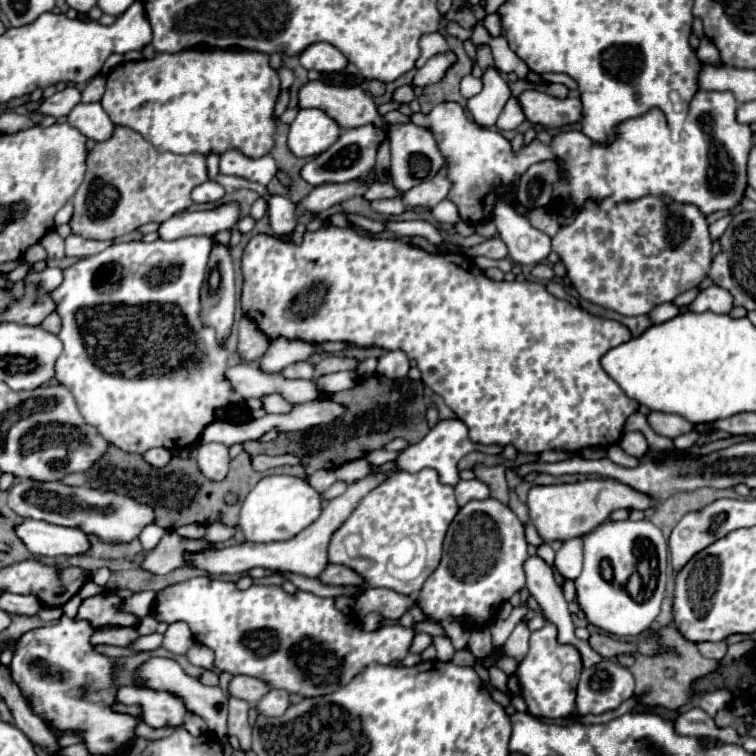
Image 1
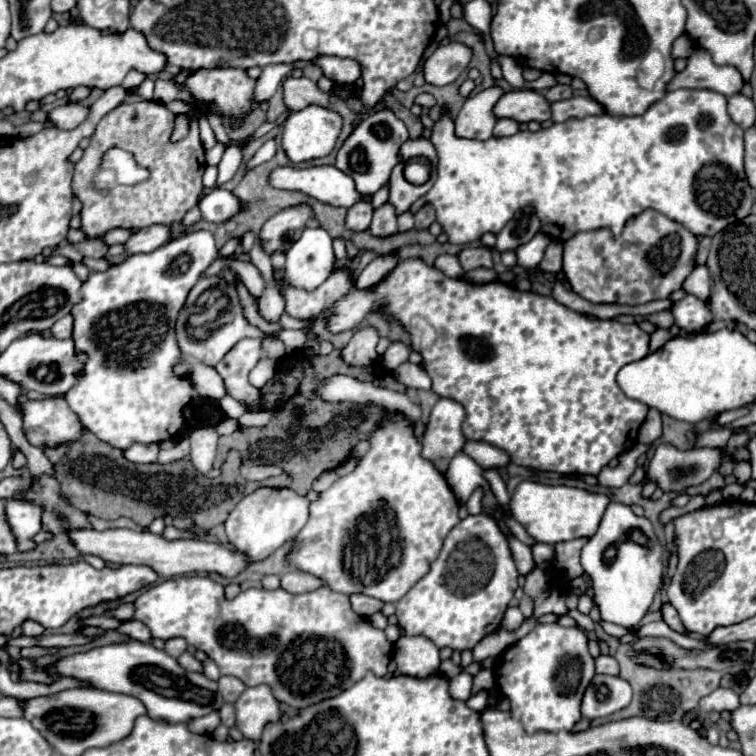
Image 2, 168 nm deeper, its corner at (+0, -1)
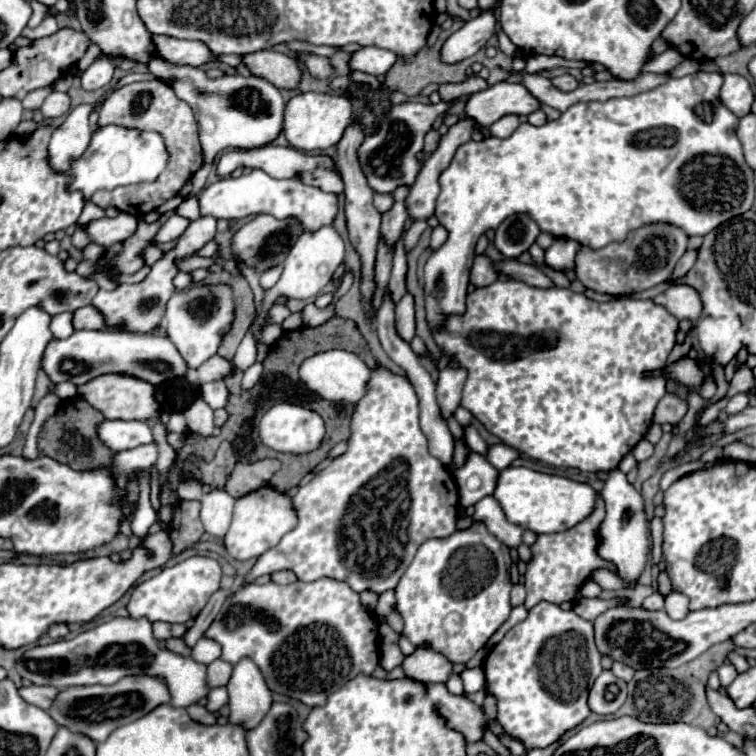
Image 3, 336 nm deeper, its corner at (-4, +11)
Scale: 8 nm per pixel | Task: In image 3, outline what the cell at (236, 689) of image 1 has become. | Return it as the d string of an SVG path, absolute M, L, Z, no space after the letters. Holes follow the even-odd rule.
M221 658L213 660L211 664L207 664L207 684L209 688L217 688L217 686L225 686L229 682L233 666Z

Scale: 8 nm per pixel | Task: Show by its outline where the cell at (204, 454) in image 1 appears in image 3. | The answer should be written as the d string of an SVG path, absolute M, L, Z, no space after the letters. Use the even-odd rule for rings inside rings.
M197 398L189 408L185 408L185 420L187 420L187 428L191 432L197 432L201 436L211 436L213 432L213 410L201 400Z

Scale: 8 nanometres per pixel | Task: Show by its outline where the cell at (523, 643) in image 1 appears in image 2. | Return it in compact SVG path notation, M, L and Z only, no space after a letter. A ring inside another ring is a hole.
M507 608L505 616L503 616L503 622L501 622L501 628L513 632L513 630L517 630L517 628L521 626L523 620L525 620L525 618L523 618L523 614L521 614L519 608Z

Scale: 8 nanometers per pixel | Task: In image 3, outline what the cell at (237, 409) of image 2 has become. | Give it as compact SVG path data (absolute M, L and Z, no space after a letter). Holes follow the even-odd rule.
M213 380L201 386L201 398L215 410L215 408L223 408L227 402L227 388L223 384L223 380Z

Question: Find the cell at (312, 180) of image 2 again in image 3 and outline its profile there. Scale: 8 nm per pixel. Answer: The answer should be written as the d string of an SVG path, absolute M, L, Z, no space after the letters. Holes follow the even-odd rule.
M265 146L265 148L255 148L255 150L233 150L233 152L223 154L217 160L217 176L219 178L231 176L231 172L237 168L261 168L273 178L301 176L301 180L305 180L307 184L317 184L317 188L321 188L323 192L341 194L343 192L341 176L333 176L333 172L325 172L325 168L317 168L317 160L329 160L329 156L309 156L295 148L281 148L281 146Z

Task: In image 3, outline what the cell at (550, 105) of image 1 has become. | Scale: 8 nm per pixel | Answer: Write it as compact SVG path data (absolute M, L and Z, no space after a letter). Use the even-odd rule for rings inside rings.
M499 82L483 92L473 94L465 104L463 116L475 120L483 128L489 128L501 116L507 114L521 116L531 114L535 110L539 110L539 100L533 100L533 96L525 92L525 86Z

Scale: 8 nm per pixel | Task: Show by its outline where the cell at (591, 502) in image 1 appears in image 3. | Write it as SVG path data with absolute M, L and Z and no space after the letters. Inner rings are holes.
M511 466L499 472L493 498L499 502L509 522L519 524L521 528L537 534L553 534L573 528L577 522L589 516L595 504L595 494L597 492L589 484L581 484L563 476L535 472L529 468Z

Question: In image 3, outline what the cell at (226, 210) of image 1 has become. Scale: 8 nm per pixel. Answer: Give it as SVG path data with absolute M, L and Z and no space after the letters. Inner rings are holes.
M119 212L119 216L115 218L103 216L99 220L91 220L85 226L85 232L91 242L109 248L115 242L125 240L125 236L131 236L135 232L135 226L137 226L137 220L131 214Z

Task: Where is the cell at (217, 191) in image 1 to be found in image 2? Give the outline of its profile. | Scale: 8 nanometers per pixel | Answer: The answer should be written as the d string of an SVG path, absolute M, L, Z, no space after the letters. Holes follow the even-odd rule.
M213 188L207 196L199 200L199 210L205 220L219 224L239 212L239 200L229 190Z

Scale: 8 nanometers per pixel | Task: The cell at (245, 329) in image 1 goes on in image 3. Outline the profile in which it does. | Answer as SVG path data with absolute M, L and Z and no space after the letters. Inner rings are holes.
M211 356L207 362L203 362L197 368L197 380L199 382L211 382L211 380L223 380L233 370L233 364L221 356Z

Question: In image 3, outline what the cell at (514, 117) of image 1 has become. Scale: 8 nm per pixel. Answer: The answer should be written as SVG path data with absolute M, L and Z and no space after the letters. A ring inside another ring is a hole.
M509 114L509 116L499 118L495 124L491 124L489 132L491 136L497 136L497 138L509 138L517 126L519 126L519 118L515 114Z

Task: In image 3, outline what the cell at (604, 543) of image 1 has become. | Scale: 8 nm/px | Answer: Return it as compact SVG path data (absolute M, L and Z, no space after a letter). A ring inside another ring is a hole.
M617 468L609 472L601 496L607 506L607 516L601 524L601 548L597 548L599 556L617 564L617 576L623 580L637 580L645 568L649 554L649 538L647 538L647 516L643 508L641 494L627 482L627 476Z

